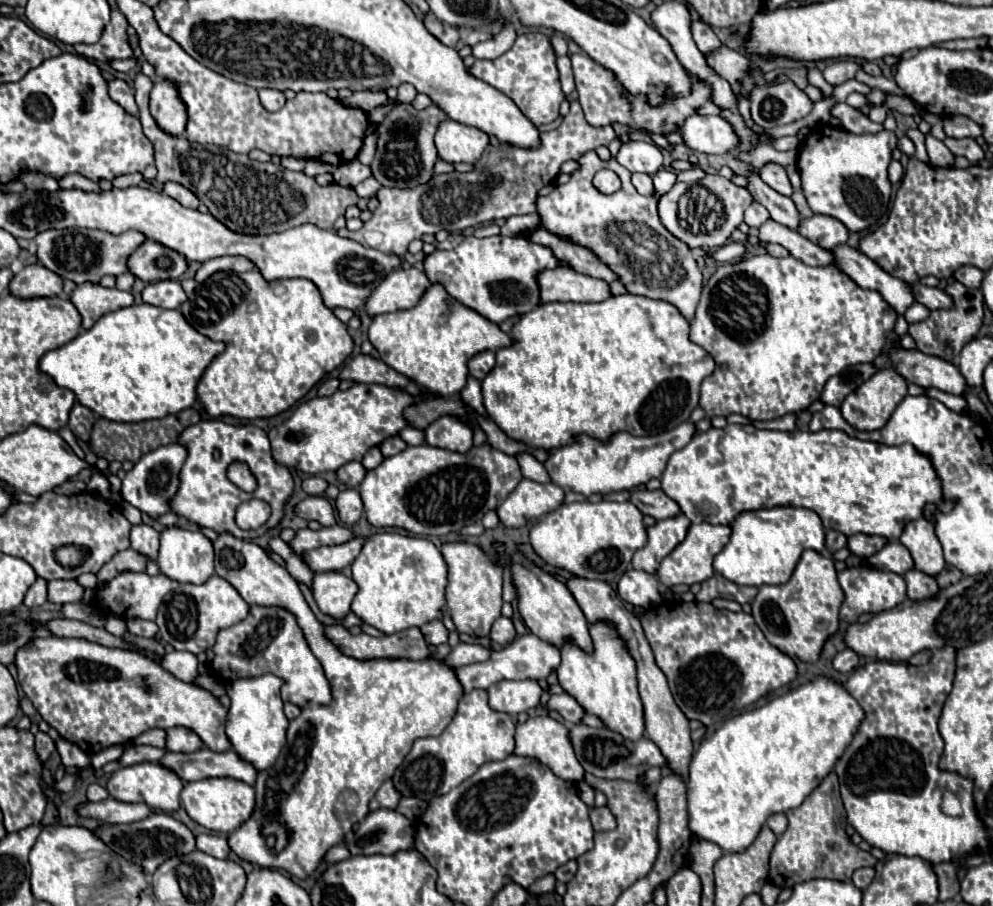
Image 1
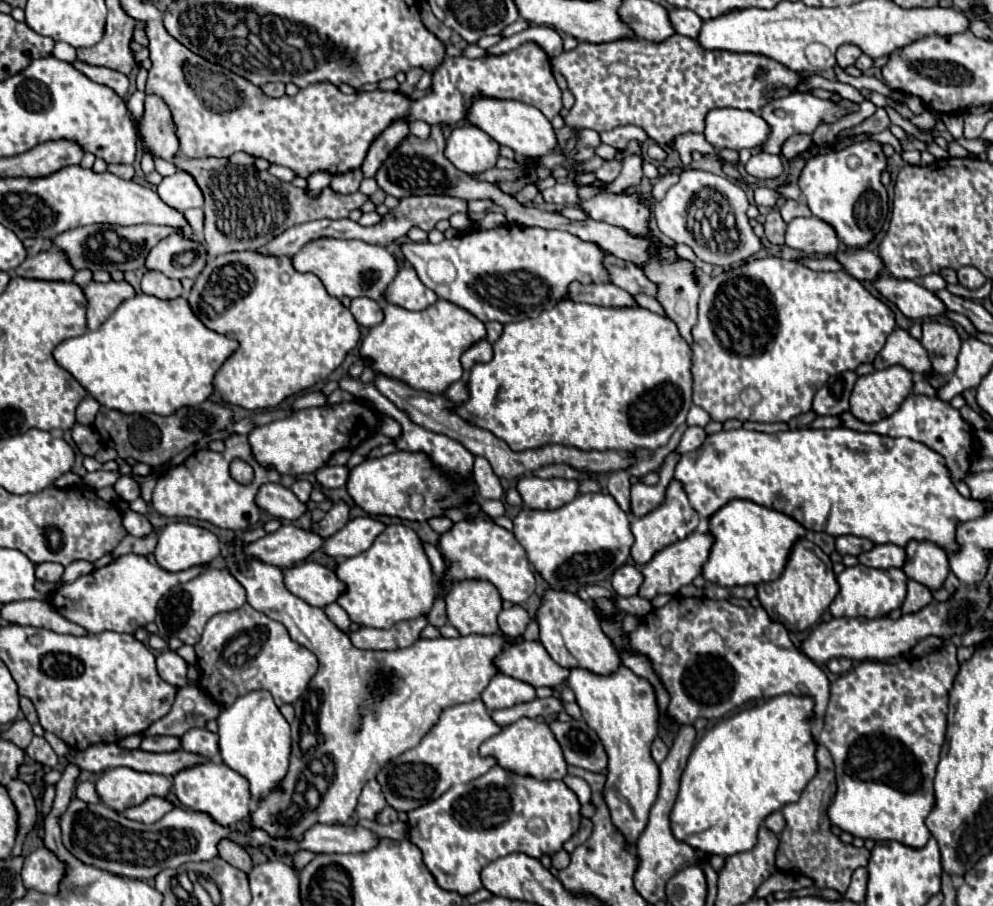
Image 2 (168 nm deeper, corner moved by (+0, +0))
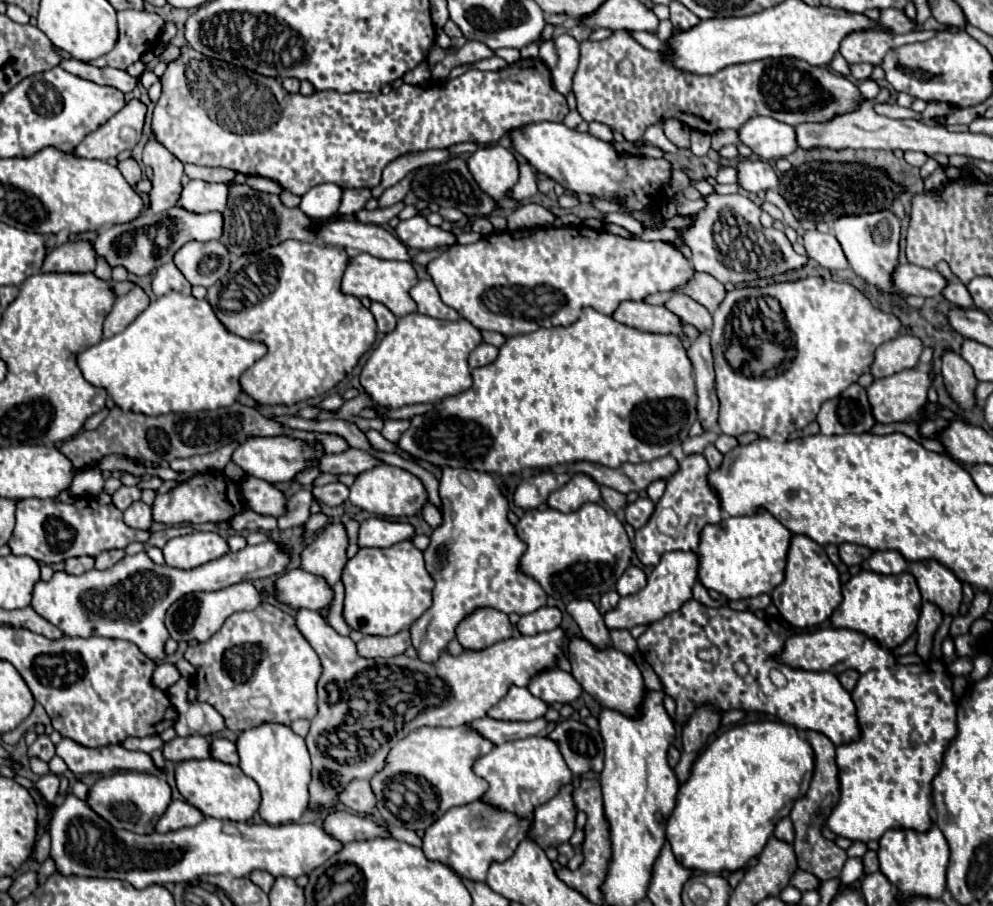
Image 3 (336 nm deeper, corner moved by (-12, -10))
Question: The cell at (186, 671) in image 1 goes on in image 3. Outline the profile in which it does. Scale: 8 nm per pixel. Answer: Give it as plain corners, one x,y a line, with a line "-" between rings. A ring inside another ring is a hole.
162,662
156,666
154,674
152,674
152,682
154,686
158,686
160,690
166,690
170,688
172,684
176,684
180,680
180,672
174,664
168,664
168,662

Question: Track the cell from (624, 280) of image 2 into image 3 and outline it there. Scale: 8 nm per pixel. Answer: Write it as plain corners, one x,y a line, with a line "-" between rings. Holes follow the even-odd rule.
676,292
666,304
664,308
668,308
672,314
680,316
680,320
696,326
698,330
710,330
712,328
712,316
710,312
700,306
698,302
694,302
690,296

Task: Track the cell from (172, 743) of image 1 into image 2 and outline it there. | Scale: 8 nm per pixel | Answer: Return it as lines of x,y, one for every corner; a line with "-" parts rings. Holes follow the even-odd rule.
192,728
188,730
182,738
182,748
192,752
192,754
200,754
204,758
218,758
218,734
210,732
206,728

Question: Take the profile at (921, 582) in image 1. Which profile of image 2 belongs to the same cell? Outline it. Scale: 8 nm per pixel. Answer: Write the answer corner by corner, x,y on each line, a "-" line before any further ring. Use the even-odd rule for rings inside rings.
908,580
908,594
906,594
902,612
912,614
916,610
922,610
930,602
932,602
932,592
926,586
922,586
922,584
914,582
914,580

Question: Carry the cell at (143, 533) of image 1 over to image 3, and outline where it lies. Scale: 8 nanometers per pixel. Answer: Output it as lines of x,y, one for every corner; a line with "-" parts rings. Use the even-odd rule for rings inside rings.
134,502
128,510
124,510
124,522
136,530
150,530
152,528
152,508
144,502

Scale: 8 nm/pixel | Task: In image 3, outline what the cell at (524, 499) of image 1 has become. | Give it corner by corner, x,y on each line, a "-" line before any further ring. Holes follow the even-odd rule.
576,474
568,484
554,490
546,502
550,508
560,512
576,512
586,502
598,502
598,500
600,500
598,484
586,474

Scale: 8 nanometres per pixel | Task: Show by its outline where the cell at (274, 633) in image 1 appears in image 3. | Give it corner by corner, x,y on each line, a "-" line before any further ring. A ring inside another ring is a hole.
268,602
260,604
254,610
232,614
208,642
188,646
184,658
190,664
198,666
198,674
194,678
198,700
214,706
224,716
226,728
234,732
242,732
262,722
280,722
290,726
298,718
310,720
316,714
316,684
322,674
320,658
298,632
294,618
-
232,648
236,648
238,654
230,654
230,658
226,652
230,652

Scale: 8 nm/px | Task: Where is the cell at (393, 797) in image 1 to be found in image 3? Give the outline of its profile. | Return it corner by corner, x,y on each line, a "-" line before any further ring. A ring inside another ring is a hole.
354,780
342,794
340,800
346,808
354,810
360,816
374,816
376,812
376,796
370,788
368,780

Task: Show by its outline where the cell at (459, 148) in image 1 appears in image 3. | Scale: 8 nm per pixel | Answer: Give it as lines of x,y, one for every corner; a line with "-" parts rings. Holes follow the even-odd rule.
500,144
480,146
470,156
468,170
478,186
494,200
504,198
506,190
518,182
518,162
514,154

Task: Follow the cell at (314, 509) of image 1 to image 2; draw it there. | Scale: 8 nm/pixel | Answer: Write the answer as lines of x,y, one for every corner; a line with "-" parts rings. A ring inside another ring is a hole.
276,482
262,484
254,502
262,512
282,520
296,520
306,512
306,504
302,504
288,488

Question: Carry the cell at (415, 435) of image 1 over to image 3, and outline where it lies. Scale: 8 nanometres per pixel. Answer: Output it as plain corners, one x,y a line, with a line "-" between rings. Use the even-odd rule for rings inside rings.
384,420
384,428
382,428
382,436
390,442
398,442
400,436
408,430
410,422
408,420

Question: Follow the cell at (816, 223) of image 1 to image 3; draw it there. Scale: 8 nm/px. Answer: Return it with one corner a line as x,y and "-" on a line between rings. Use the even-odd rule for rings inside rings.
806,230
804,248
808,252
808,258
816,260
820,266
824,266
832,272
848,268
848,260
840,248
840,242
836,240
836,236
832,232

